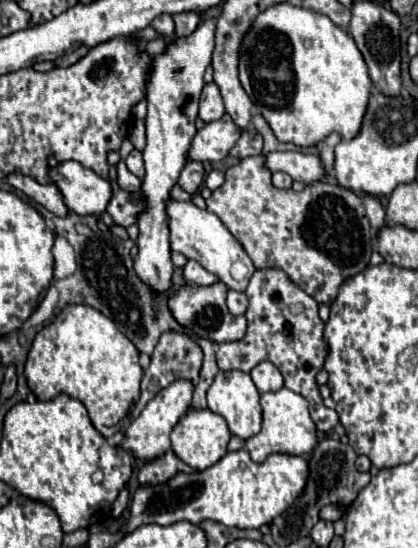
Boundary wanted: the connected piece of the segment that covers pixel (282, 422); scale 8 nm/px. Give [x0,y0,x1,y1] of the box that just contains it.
[246,388,316,462]

